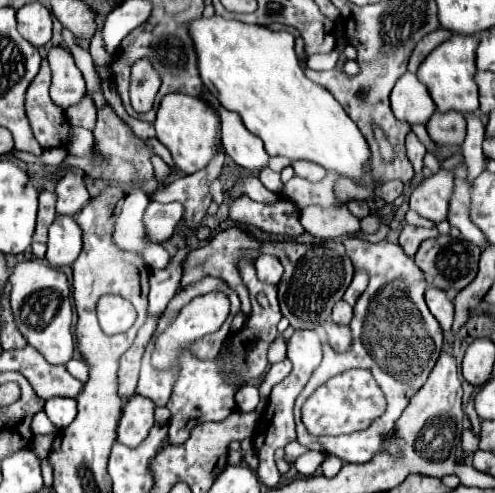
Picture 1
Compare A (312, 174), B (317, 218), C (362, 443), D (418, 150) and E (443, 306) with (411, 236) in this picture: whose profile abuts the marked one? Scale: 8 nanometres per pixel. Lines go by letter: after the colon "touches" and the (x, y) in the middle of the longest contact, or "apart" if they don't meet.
A: apart
B: apart
C: touches (404, 251)
D: apart
E: apart

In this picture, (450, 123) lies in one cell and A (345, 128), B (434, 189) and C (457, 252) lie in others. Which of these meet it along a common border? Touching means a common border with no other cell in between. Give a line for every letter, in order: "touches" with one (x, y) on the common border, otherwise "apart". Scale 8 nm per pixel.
A: apart
B: apart
C: apart

